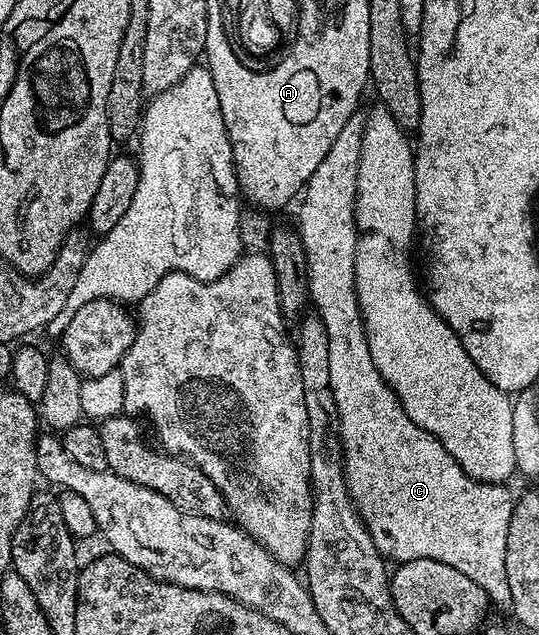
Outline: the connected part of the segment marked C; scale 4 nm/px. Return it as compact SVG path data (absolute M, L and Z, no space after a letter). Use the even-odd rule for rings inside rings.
M356 111L341 128L324 162L316 166L316 174L312 174L300 193L302 205L298 208L296 221L308 262L310 300L313 307L314 304L318 307L315 309L324 322L324 330L328 330L328 378L332 398L336 402L336 431L342 441L342 463L348 494L376 550L387 561L412 562L416 558L432 558L436 562L444 562L444 566L456 566L460 574L468 574L476 586L486 591L495 609L510 610L512 594L508 587L508 574L504 570L504 546L508 542L508 522L512 522L515 493L510 493L502 482L473 480L435 436L416 426L416 422L404 414L404 406L400 406L388 382L380 378L380 370L376 370L376 362L372 362L372 354L368 350L354 277L358 257L358 227L354 221L356 176L366 118L365 111Z

